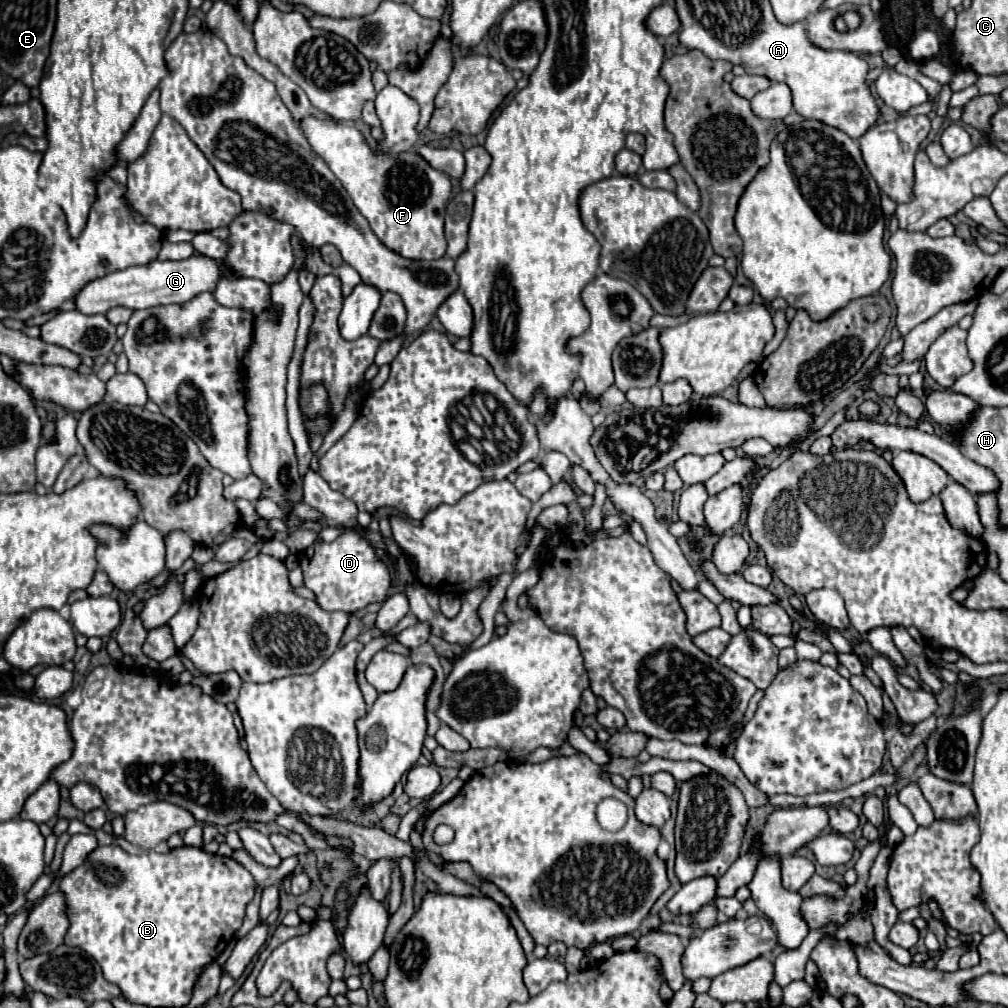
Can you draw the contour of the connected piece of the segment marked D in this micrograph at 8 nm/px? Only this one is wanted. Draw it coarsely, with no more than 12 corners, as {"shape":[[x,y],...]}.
{"shape":[[356,533],[298,553],[326,611],[384,603],[390,573]]}

